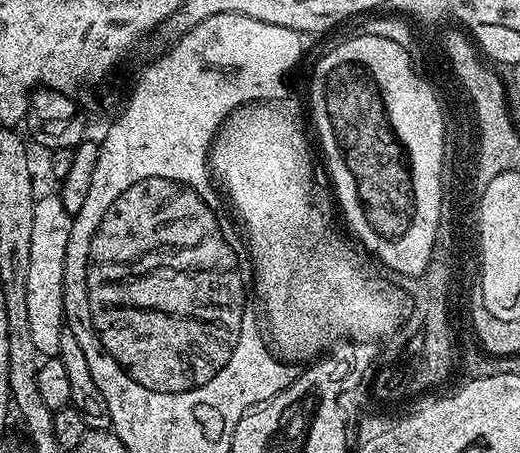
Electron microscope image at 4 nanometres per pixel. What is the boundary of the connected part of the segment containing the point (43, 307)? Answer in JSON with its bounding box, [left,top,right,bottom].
[26,193,73,356]

